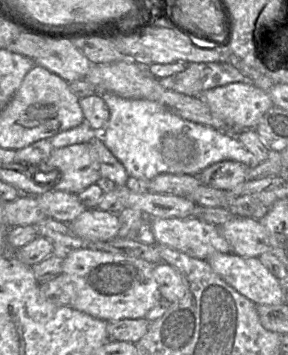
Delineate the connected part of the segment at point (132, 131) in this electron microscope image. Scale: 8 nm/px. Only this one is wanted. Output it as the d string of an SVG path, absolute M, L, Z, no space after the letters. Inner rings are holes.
M110 92L96 93L102 95L110 111L108 125L100 136L111 153L125 167L131 178L131 184L137 188L142 188L142 184L164 173L198 176L207 167L222 161L237 161L248 167L260 164L232 133L185 120L153 101L126 99Z

